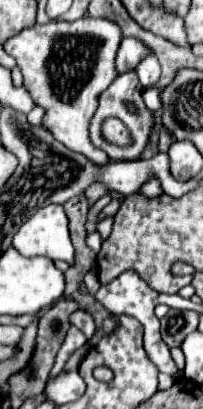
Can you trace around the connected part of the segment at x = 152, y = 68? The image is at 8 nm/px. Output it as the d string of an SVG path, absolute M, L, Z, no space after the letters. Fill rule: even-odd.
M148 53L136 67L134 67L142 87L150 87L154 85L158 79L160 79L160 65L156 61L156 55L154 53Z

